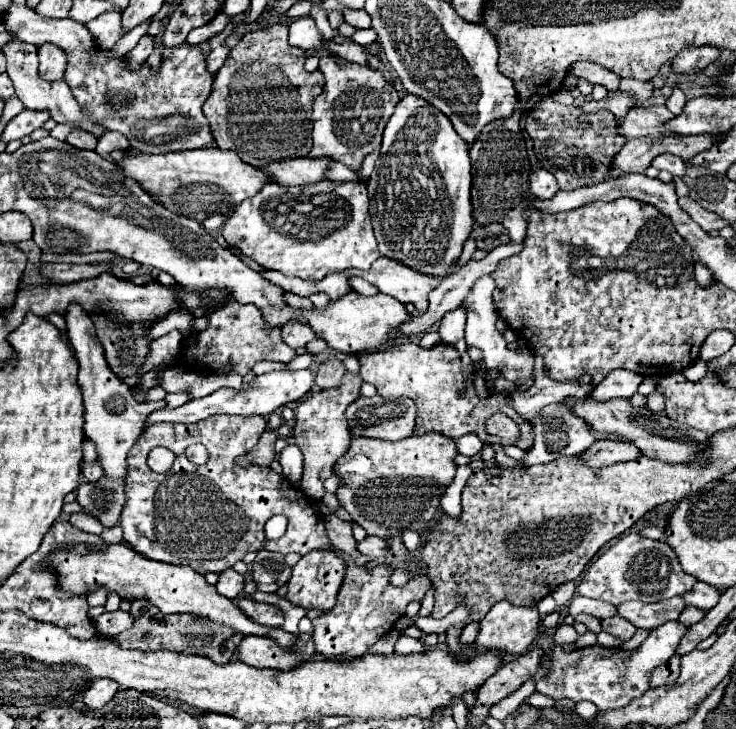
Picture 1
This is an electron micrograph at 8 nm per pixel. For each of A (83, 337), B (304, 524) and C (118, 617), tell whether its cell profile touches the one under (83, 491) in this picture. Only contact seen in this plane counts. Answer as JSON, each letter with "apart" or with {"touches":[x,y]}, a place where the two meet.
{"A":{"touches":[114,479]},"B":{"touches":[125,502]},"C":"apart"}

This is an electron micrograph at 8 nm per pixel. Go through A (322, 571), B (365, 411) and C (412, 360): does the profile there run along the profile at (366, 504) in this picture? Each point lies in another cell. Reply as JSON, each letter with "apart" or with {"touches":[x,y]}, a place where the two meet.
{"A":"apart","B":{"touches":[382,439]},"C":{"touches":[438,433]}}

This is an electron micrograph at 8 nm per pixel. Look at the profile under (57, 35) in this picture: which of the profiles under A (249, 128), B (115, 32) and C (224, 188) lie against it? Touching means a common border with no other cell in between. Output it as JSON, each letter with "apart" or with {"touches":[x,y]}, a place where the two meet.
{"A":{"touches":[204,112]},"B":{"touches":[95,39]},"C":{"touches":[171,151]}}

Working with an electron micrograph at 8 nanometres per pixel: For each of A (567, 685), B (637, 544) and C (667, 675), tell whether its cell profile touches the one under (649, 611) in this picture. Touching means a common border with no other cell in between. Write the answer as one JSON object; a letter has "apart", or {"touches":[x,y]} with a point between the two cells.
{"A":{"touches":[663,623]},"B":{"touches":[648,602]},"C":"apart"}

